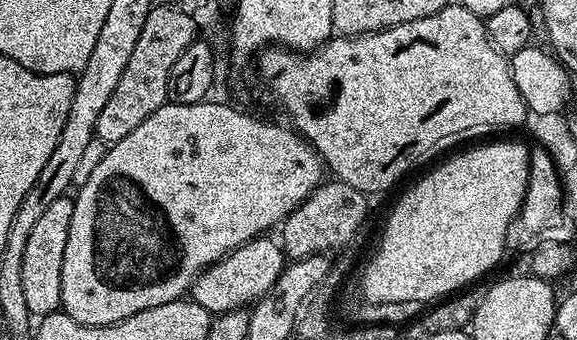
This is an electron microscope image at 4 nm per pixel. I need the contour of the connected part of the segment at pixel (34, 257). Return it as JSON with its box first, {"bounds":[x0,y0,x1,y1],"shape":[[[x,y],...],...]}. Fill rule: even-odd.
{"bounds":[23,194,73,316],"shape":[[[68,194],[61,195],[59,201],[39,216],[39,222],[27,237],[27,245],[23,249],[23,294],[30,316],[49,315],[61,307],[63,253],[67,250],[67,235],[71,233],[72,213],[73,199]]]}

